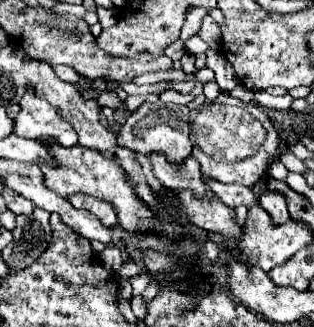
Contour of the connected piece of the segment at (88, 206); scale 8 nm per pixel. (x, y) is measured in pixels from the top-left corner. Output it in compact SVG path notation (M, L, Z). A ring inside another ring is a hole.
M78 194L68 196L68 202L70 202L74 208L84 208L84 210L92 212L92 214L98 216L100 222L102 222L104 226L108 226L108 228L112 228L112 226L118 222L116 210L112 208L110 202L104 202L104 200L92 198L92 196L78 196Z

